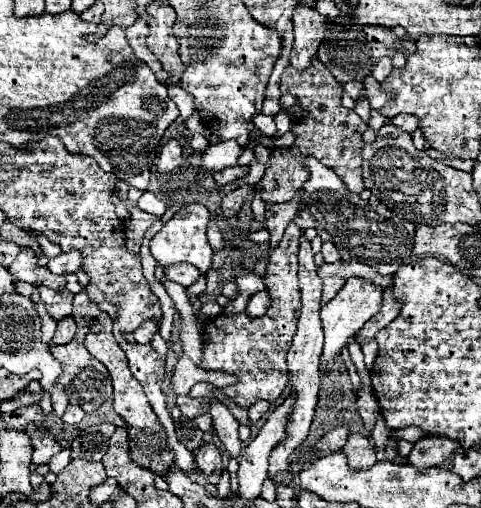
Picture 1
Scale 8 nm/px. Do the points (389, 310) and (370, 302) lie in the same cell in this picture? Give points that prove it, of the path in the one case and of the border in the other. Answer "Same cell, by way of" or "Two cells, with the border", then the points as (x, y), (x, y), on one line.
Two cells, with the border (354, 337), (380, 311), (384, 288)

